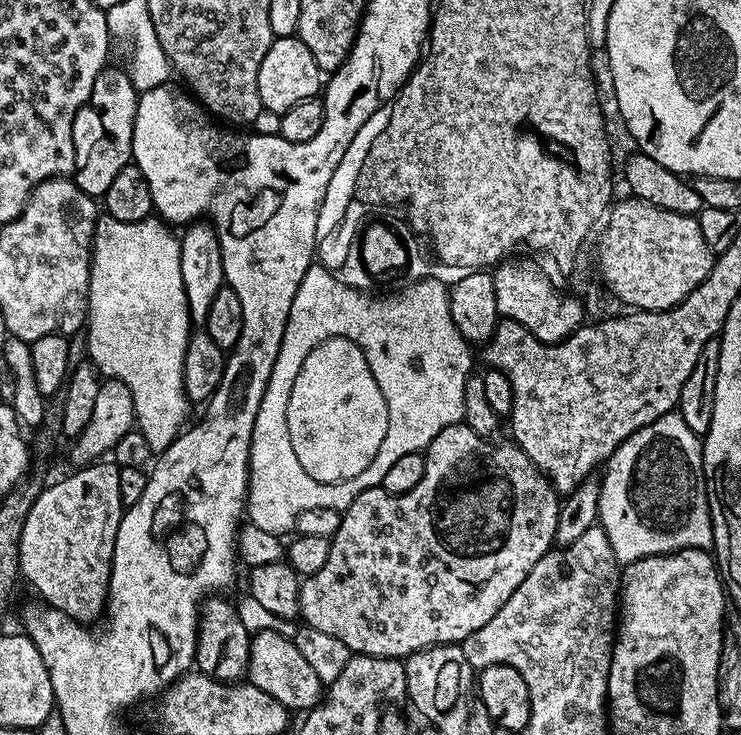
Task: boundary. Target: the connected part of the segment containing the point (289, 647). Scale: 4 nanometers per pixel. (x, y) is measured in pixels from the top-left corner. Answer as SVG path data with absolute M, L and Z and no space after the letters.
M262 630L252 636L246 680L258 686L258 690L266 690L270 698L278 698L278 702L290 710L314 708L322 699L322 685L318 674L314 674L314 666L302 658L302 650L298 650L293 637L274 630Z

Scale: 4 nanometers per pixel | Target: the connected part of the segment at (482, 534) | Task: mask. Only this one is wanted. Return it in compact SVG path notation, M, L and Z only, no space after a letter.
M463 422L451 424L443 428L426 446L424 461L426 474L422 474L422 482L401 496L392 496L383 486L358 492L353 500L348 501L340 517L340 525L330 537L330 558L326 558L326 566L318 570L318 574L303 577L300 586L300 616L307 627L322 630L322 634L330 634L330 638L338 638L348 647L349 653L357 656L378 656L400 660L420 652L423 648L433 648L436 644L459 644L474 630L482 630L500 607L507 602L510 594L522 586L526 574L534 570L534 566L553 547L558 526L558 514L562 503L561 497L540 471L526 458L526 454L515 442L508 444L491 444L491 439L479 436L470 426Z

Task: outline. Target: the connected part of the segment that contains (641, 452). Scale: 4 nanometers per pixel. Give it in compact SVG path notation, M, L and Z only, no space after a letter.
M679 411L667 412L650 426L627 436L608 458L603 472L598 524L612 540L610 550L614 550L621 565L683 548L712 548L702 440L686 426Z

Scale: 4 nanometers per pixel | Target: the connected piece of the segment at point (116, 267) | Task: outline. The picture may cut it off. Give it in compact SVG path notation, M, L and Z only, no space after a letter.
M101 215L96 222L96 235L92 237L92 270L88 274L87 359L97 372L111 374L128 387L134 398L135 427L156 454L169 448L186 424L190 401L184 393L184 355L193 331L182 286L177 233L159 218L118 222L118 218Z

